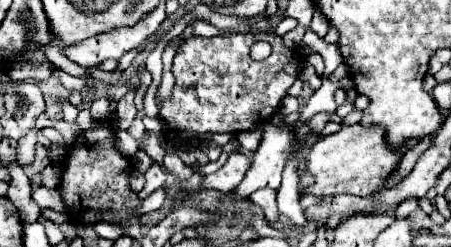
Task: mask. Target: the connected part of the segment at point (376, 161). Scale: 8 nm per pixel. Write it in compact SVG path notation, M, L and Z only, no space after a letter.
M355 124L355 126L343 126L337 134L331 134L331 136L323 136L319 142L315 142L311 148L301 148L297 152L297 160L299 160L299 176L307 170L313 178L315 178L315 184L309 188L309 194L317 194L317 196L337 196L337 194L353 194L353 196L367 196L367 194L373 194L373 192L379 192L383 190L385 186L385 178L391 176L391 172L397 168L397 164L401 162L401 156L413 148L421 138L411 138L407 140L407 144L401 148L401 150L393 150L387 146L387 140L385 140L385 130L381 126L361 126L361 124Z

